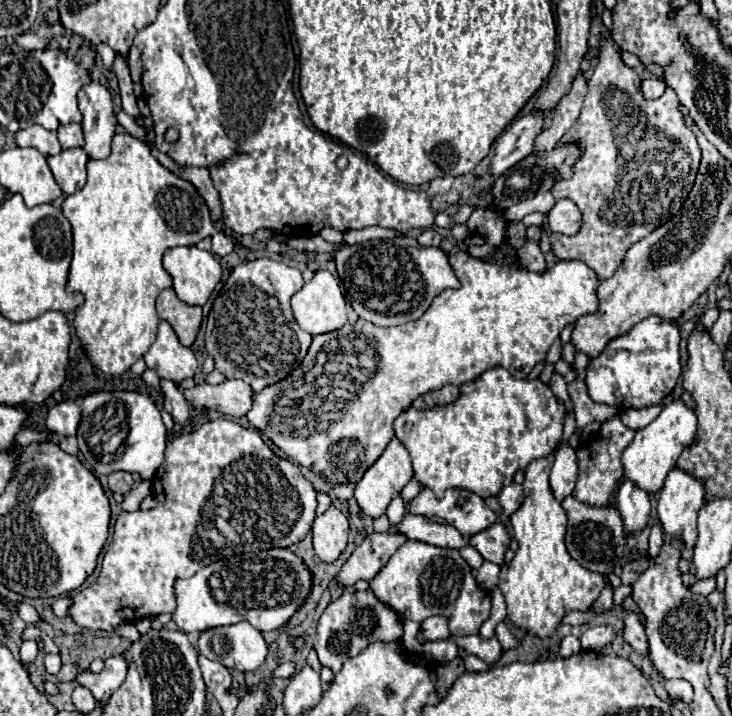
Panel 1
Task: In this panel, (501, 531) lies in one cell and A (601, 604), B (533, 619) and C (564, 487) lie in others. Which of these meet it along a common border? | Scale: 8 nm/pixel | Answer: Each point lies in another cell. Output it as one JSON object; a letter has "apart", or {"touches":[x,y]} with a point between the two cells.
{"A":"apart","B":{"touches":[509,528]},"C":"apart"}

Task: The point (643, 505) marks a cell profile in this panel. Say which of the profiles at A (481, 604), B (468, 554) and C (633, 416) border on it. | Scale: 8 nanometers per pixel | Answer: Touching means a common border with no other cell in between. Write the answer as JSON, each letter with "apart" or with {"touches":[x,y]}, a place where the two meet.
{"A":"apart","B":"apart","C":"apart"}

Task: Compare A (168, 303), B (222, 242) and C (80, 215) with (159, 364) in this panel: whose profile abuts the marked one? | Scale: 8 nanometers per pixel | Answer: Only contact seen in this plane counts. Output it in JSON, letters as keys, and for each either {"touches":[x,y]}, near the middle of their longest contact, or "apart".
{"A":{"touches":[175,333]},"B":"apart","C":{"touches":[154,340]}}

